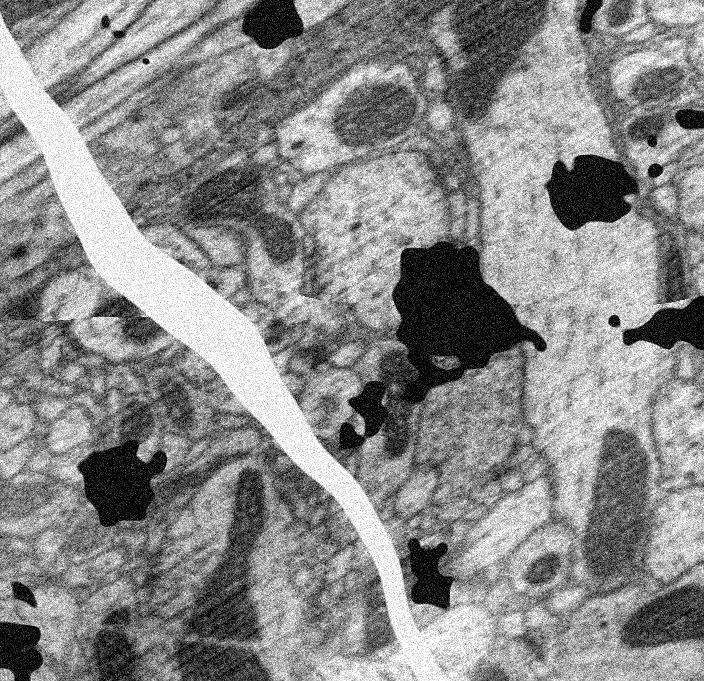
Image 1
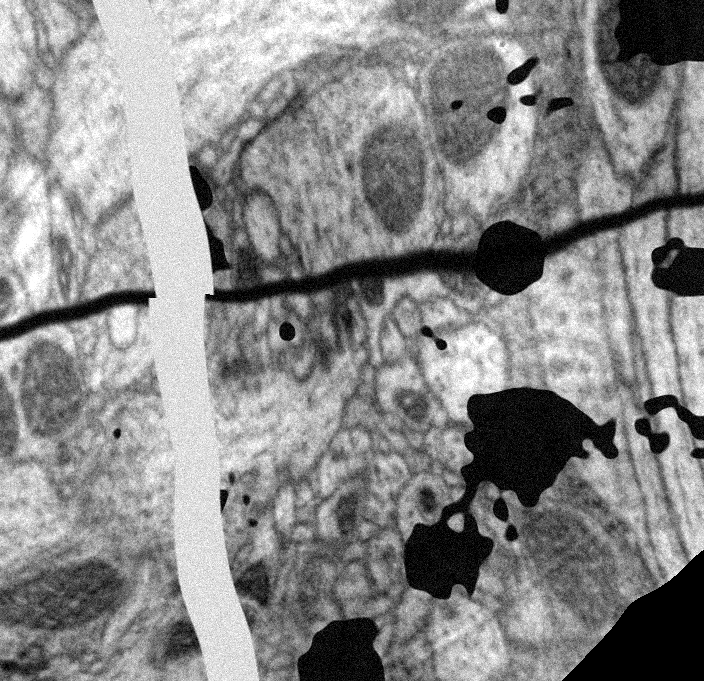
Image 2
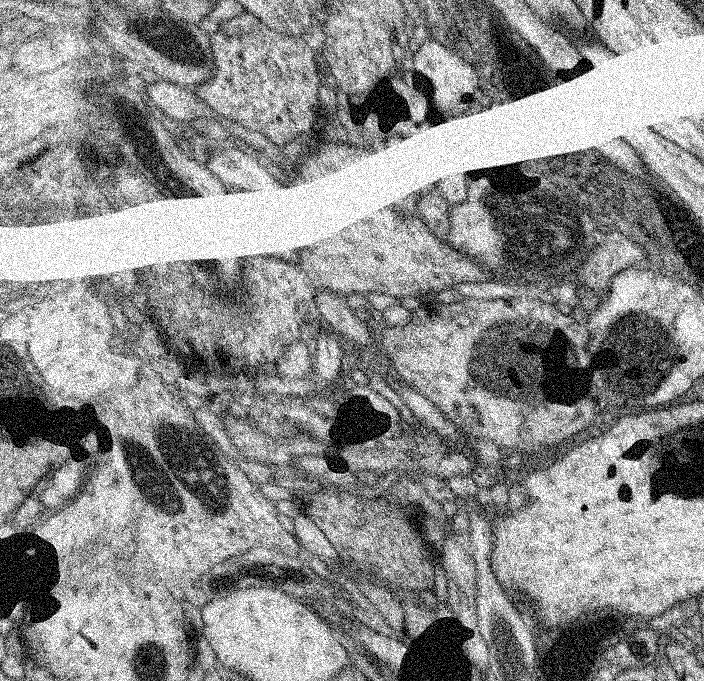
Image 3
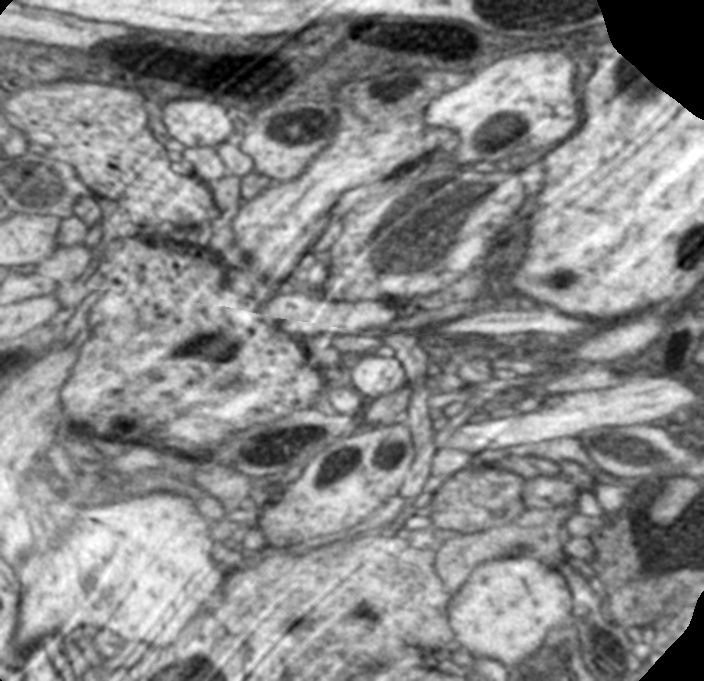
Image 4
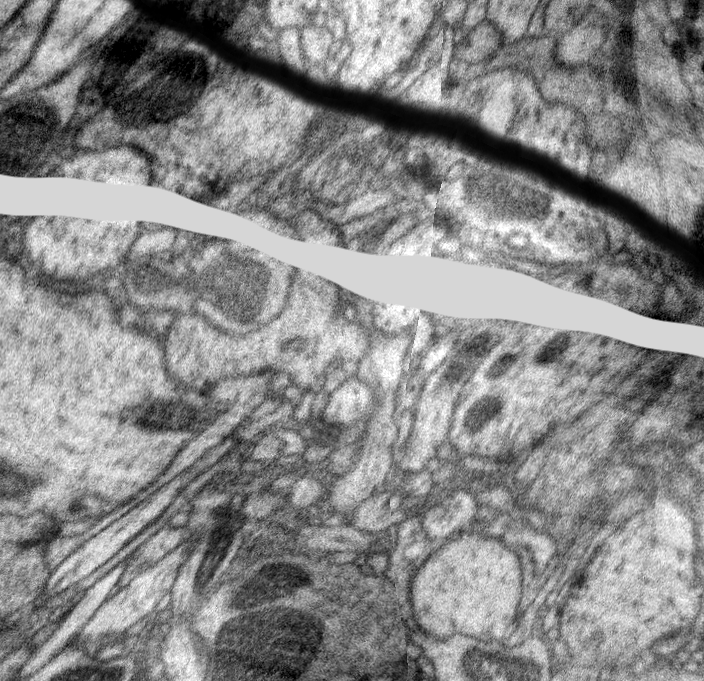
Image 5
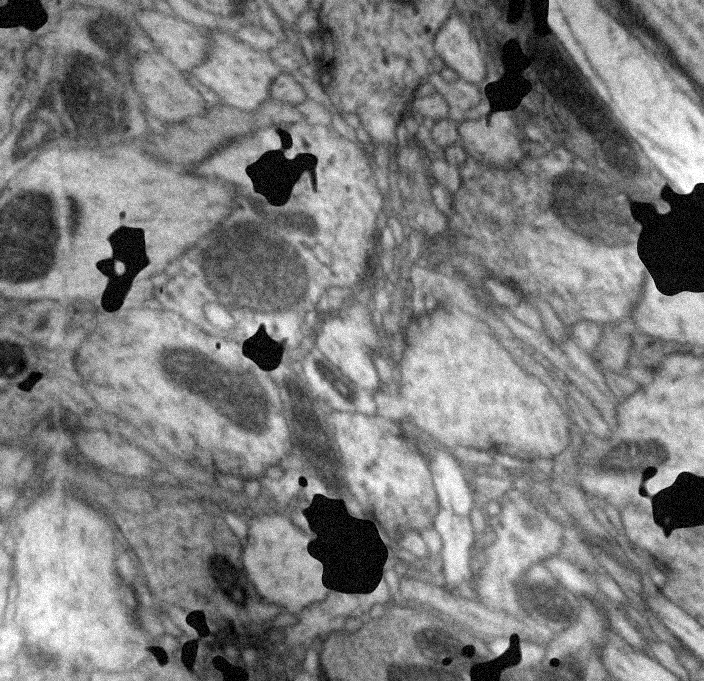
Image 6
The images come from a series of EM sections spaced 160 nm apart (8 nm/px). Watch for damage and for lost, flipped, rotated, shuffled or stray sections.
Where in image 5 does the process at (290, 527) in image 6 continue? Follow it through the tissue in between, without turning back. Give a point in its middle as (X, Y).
(466, 586)

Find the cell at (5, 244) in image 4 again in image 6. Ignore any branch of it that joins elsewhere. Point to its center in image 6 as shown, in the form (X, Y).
(243, 74)

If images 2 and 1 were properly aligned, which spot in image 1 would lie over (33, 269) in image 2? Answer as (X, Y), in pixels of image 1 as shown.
(564, 482)

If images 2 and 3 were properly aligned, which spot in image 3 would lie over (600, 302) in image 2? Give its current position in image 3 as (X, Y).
(538, 50)

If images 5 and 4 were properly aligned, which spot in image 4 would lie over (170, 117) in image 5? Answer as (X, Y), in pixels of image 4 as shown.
(414, 93)

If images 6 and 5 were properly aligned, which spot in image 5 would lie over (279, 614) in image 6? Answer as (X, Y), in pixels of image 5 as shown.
(465, 618)

